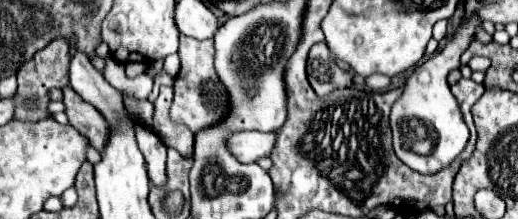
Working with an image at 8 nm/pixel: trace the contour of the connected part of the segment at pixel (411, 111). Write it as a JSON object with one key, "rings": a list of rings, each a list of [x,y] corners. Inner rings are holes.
{"rings":[[[478,16],[466,18],[458,26],[454,38],[444,46],[444,50],[440,50],[438,54],[428,58],[424,64],[420,64],[412,72],[412,76],[406,78],[406,82],[402,86],[404,92],[392,106],[390,128],[392,128],[392,136],[394,136],[394,152],[406,166],[410,166],[412,170],[416,170],[420,174],[440,172],[464,150],[464,146],[468,142],[470,132],[462,120],[458,102],[450,92],[446,76],[450,70],[460,68],[460,56],[474,40],[478,26],[480,26]]]}

